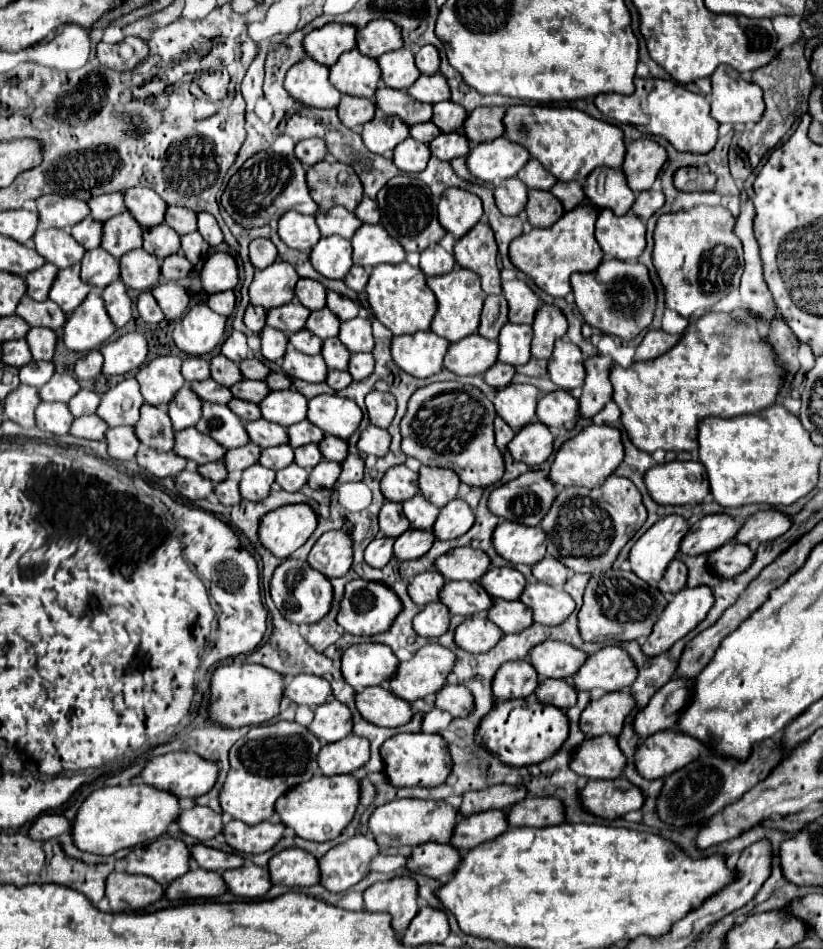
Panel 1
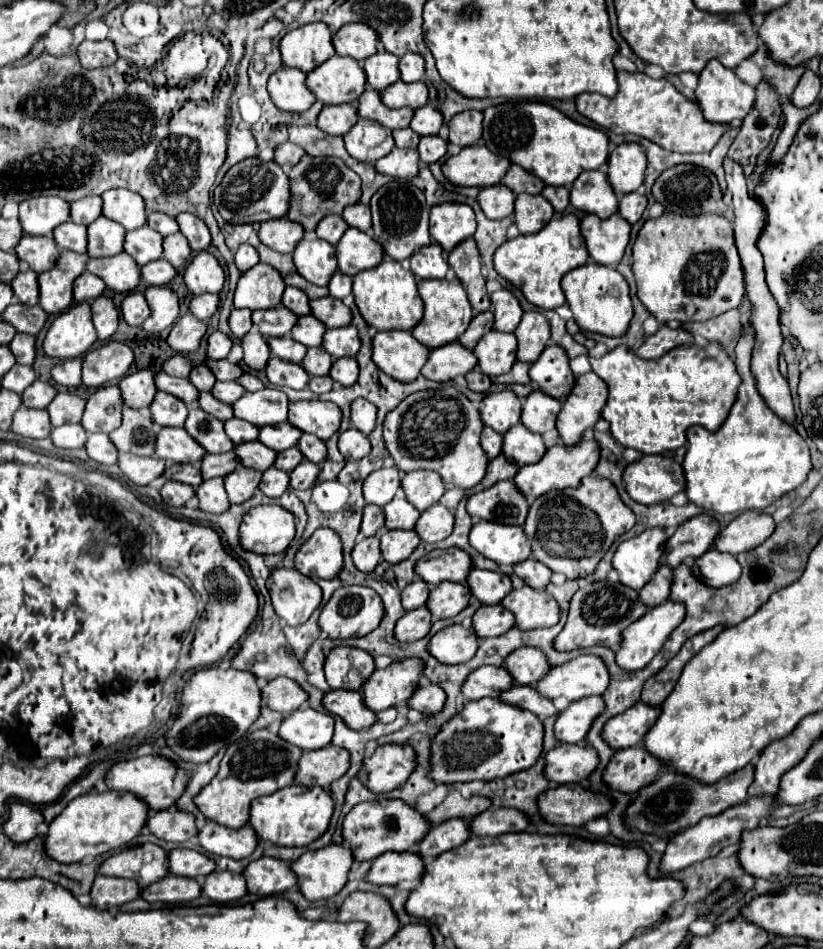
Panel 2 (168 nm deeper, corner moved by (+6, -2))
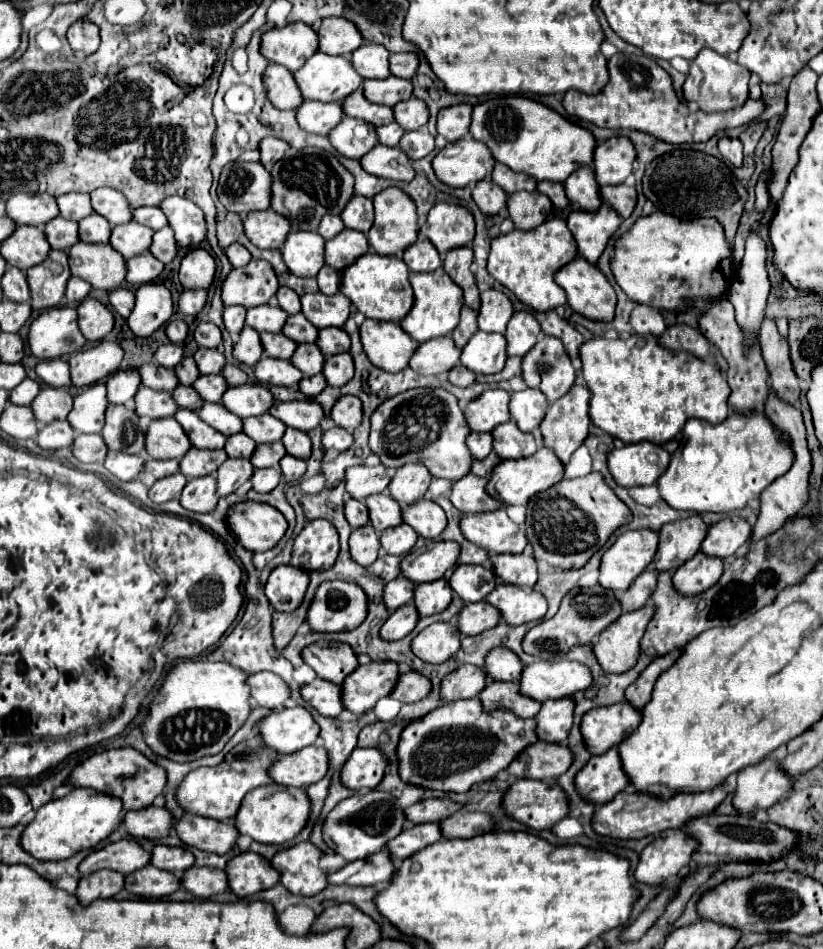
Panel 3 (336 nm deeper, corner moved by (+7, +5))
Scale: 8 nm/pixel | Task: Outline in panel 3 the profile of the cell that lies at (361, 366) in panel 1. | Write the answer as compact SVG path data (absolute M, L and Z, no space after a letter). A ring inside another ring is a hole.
M340 353L340 355L328 357L322 373L324 373L328 385L332 385L332 387L346 385L354 373L354 361L352 361L350 353Z

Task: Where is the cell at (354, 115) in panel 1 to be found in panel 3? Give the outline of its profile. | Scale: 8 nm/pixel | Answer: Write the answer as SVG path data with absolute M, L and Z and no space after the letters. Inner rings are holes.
M304 101L296 109L296 123L316 135L328 135L334 125L342 119L342 105L340 103L318 103L318 101Z

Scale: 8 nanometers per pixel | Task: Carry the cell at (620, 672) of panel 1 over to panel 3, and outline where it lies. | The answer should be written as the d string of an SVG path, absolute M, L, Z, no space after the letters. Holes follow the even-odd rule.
M536 661L522 669L520 693L534 701L570 697L592 683L586 665L578 661Z

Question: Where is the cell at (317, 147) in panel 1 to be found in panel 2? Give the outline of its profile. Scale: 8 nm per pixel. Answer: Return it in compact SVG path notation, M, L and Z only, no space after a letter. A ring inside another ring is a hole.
M285 142L285 144L277 146L277 150L275 150L275 162L281 164L281 168L285 168L285 172L291 170L293 164L297 164L303 156L305 156L305 150L293 142Z

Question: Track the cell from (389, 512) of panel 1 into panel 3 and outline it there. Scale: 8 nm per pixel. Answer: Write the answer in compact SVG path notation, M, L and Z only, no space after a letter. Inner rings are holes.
M346 499L344 503L344 515L350 523L350 527L362 527L368 523L368 509L362 501L356 501L356 499Z

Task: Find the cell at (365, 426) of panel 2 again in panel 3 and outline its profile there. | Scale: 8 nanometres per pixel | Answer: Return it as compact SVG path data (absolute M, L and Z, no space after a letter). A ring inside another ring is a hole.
M344 395L338 397L338 401L334 403L330 417L334 419L334 423L346 431L354 431L356 425L360 425L362 421L362 405L358 397L352 395Z

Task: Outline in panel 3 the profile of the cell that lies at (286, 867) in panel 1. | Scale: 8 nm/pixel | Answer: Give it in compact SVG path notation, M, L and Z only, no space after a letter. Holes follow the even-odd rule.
M238 853L226 863L228 889L236 897L248 897L278 883L278 873L256 853Z

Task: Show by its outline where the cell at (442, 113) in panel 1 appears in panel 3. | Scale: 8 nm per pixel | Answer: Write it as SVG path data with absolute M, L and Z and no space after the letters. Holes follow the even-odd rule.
M410 97L408 101L400 101L394 109L394 121L404 129L404 131L416 131L428 123L428 107L424 101Z

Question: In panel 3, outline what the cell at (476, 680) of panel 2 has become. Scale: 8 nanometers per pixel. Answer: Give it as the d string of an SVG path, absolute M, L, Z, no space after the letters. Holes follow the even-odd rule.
M460 665L454 671L450 671L440 685L440 697L448 701L456 699L470 699L484 689L486 677L484 671L474 665Z

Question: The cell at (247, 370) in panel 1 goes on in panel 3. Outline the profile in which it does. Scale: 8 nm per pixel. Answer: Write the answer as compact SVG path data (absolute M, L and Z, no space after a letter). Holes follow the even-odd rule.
M200 347L194 353L194 361L198 365L198 371L202 375L210 375L210 373L220 373L220 369L224 367L224 355L218 349L204 349Z

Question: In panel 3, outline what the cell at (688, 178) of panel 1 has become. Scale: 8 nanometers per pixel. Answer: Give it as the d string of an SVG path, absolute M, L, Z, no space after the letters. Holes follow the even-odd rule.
M690 147L672 149L646 165L642 191L660 211L678 219L716 217L724 227L728 245L734 245L734 235L744 213L744 203L748 201L748 189L736 179L732 167L724 161Z

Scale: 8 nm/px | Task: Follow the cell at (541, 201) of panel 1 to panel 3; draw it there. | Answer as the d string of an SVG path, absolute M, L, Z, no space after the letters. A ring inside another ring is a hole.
M512 193L508 197L508 215L516 229L532 229L544 223L552 211L552 203L542 193Z

